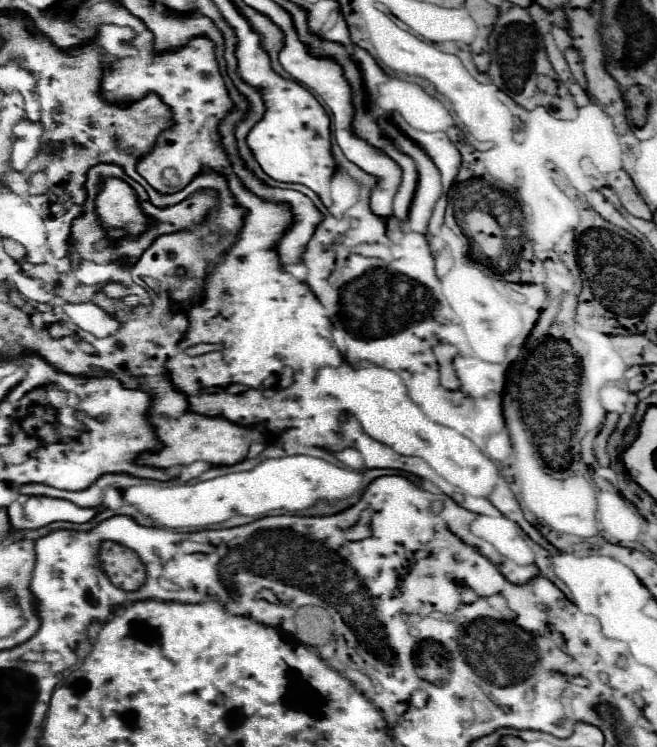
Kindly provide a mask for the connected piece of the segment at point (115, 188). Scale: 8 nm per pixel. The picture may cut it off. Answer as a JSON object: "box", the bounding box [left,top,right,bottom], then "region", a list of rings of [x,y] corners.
{"box":[96,178,148,240],"region":[[[110,178],[102,184],[96,198],[96,210],[112,240],[122,238],[124,234],[138,236],[146,230],[148,218],[142,214],[134,190],[118,178]]]}

